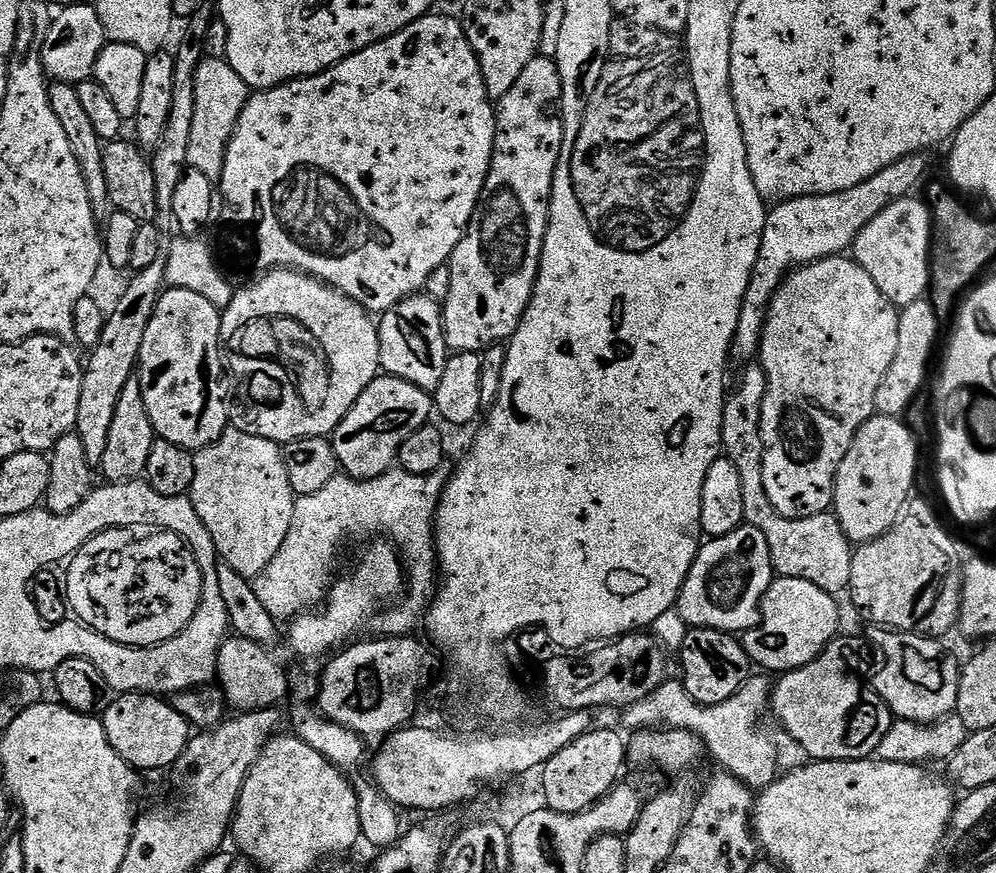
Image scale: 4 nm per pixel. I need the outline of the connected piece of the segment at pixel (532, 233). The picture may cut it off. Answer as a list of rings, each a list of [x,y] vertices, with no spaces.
[[[538,54],[529,62],[526,70],[522,70],[518,82],[514,82],[514,87],[510,89],[510,94],[506,94],[498,101],[498,107],[496,108],[496,149],[492,155],[488,177],[484,183],[484,189],[480,195],[478,206],[472,215],[472,221],[468,223],[468,228],[464,232],[462,242],[458,242],[451,260],[447,263],[450,270],[450,298],[442,301],[442,311],[444,313],[444,337],[449,349],[453,353],[475,352],[482,354],[490,346],[511,340],[512,335],[515,334],[522,322],[522,314],[526,314],[526,306],[530,306],[532,295],[534,294],[534,286],[538,278],[538,270],[540,269],[542,246],[544,245],[546,230],[548,229],[548,211],[552,201],[552,183],[554,182],[554,174],[556,173],[558,158],[560,157],[562,142],[564,141],[564,118],[560,102],[561,98],[562,82],[560,81],[560,71],[555,59]]]

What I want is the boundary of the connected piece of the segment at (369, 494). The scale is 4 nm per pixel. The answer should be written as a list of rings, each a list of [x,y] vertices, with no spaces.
[[[393,466],[378,478],[369,480],[356,480],[347,474],[337,474],[334,478],[330,478],[330,482],[326,482],[326,486],[322,486],[322,490],[314,490],[314,494],[299,497],[294,506],[294,518],[290,518],[290,530],[286,534],[286,542],[282,542],[282,550],[274,554],[274,562],[270,562],[270,566],[266,566],[266,570],[262,570],[262,574],[254,581],[259,601],[266,606],[266,610],[277,622],[291,621],[323,605],[337,575],[336,563],[340,560],[340,551],[343,550],[344,543],[348,539],[356,540],[359,536],[390,538],[391,543],[402,553],[403,559],[409,565],[413,564],[410,572],[411,575],[413,572],[417,576],[417,586],[428,588],[432,584],[433,587],[434,565],[437,563],[434,525],[436,510],[440,507],[440,498],[444,494],[446,483],[444,475],[443,471],[439,471],[429,476],[419,476],[405,472],[399,466]]]

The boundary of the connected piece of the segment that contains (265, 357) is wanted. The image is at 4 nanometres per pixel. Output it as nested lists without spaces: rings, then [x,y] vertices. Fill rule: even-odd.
[[[277,270],[257,280],[257,284],[235,293],[220,318],[223,347],[232,351],[226,360],[231,375],[233,372],[240,379],[245,402],[256,411],[255,427],[259,435],[281,446],[311,436],[331,437],[366,386],[381,375],[377,321],[358,302],[303,272]]]

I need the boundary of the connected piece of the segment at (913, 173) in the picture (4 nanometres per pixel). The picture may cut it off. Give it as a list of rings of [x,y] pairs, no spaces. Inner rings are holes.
[[[923,152],[902,158],[886,170],[858,182],[850,190],[838,190],[838,194],[821,196],[795,196],[793,200],[781,200],[771,209],[762,230],[762,246],[758,250],[758,262],[750,274],[750,286],[746,286],[746,298],[738,314],[738,330],[732,339],[733,357],[741,356],[744,362],[751,361],[760,351],[760,339],[764,333],[764,323],[768,317],[768,307],[772,296],[780,288],[788,273],[813,264],[816,260],[825,260],[827,256],[839,256],[851,249],[853,242],[862,234],[862,230],[888,204],[911,197],[920,184],[924,171],[928,168],[929,157]]]

